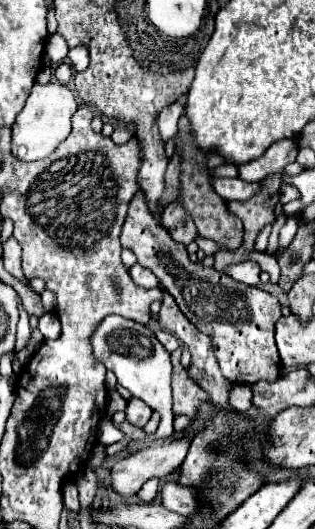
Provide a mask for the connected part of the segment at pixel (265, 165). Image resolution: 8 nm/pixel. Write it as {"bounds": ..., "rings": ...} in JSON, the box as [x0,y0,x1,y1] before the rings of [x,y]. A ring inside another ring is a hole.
{"bounds":[238,139,296,181],"rings":[[[296,139],[276,141],[262,157],[238,167],[238,177],[244,181],[262,181],[270,175],[284,175],[284,167],[296,161]]]}

